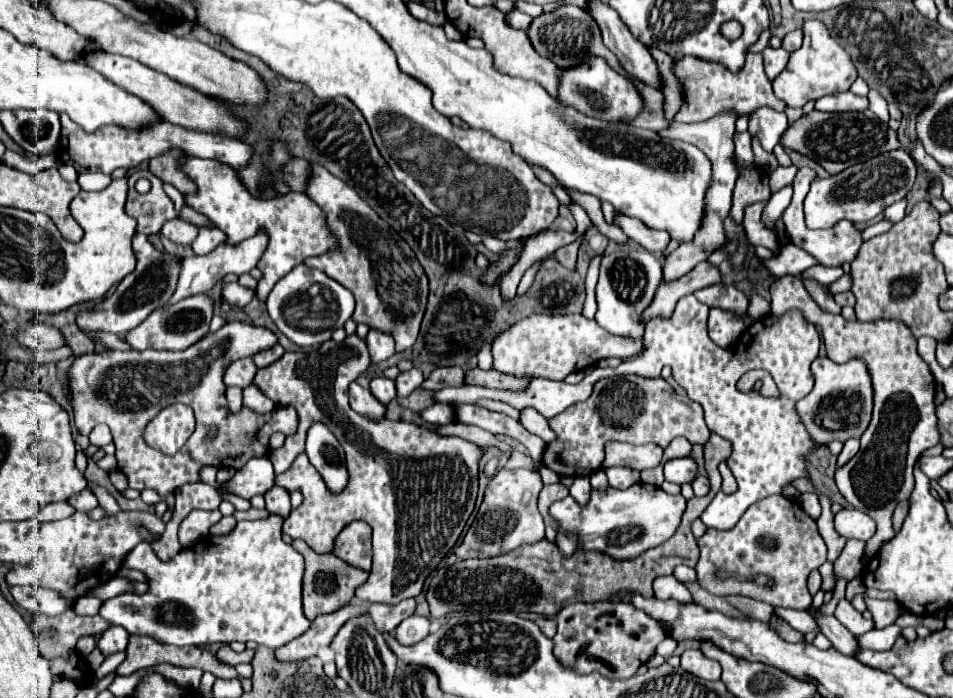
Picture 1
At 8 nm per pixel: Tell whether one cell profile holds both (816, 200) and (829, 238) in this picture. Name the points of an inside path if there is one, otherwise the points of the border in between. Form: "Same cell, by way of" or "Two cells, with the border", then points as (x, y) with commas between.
Two cells, with the border (818, 177), (811, 183), (810, 191), (804, 200), (804, 218), (807, 227), (810, 230), (832, 229), (844, 220), (855, 224)

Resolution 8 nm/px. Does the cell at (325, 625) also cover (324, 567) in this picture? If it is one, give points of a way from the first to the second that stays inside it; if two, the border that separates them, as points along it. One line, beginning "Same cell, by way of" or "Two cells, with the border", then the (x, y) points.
Two cells, with the border (312, 622), (318, 616), (327, 613), (333, 613), (333, 611), (341, 609), (342, 606), (348, 605), (350, 602), (355, 601)

